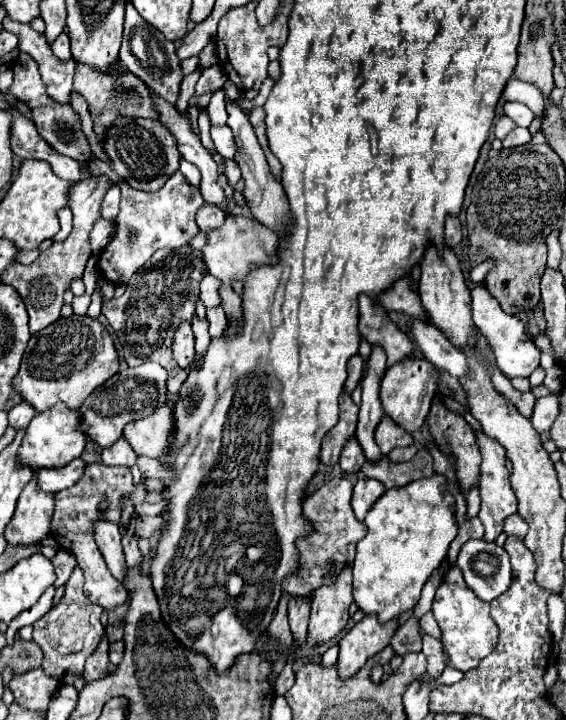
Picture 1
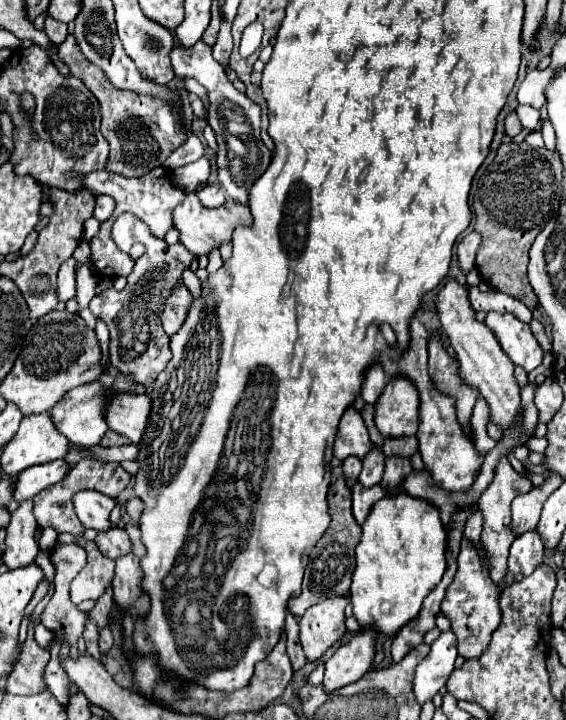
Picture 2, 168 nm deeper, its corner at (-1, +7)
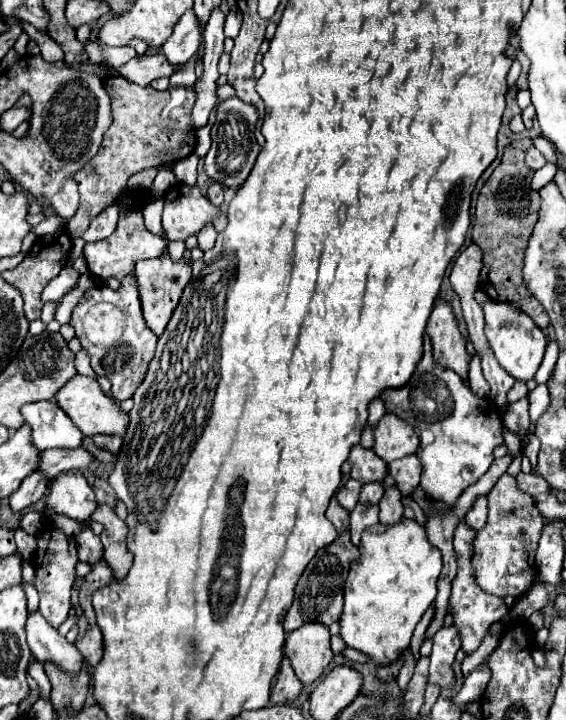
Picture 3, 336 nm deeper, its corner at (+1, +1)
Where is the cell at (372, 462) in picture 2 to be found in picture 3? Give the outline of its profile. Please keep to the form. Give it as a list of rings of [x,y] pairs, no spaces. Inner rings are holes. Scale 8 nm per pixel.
[[[370,481],[370,483],[366,483],[366,485],[362,485],[362,491],[360,491],[360,503],[364,503],[364,505],[374,505],[374,503],[378,503],[380,499],[382,499],[382,495],[384,495],[384,485],[382,485],[382,481]]]

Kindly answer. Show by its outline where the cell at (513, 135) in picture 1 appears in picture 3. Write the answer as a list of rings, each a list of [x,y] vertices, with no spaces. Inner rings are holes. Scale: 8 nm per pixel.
[[[530,147],[530,149],[526,151],[526,163],[536,171],[536,169],[540,169],[540,167],[544,167],[544,165],[546,165],[546,157],[544,157],[538,149]]]

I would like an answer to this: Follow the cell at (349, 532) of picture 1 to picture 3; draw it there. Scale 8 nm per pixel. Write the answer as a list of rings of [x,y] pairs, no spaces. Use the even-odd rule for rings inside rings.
[[[332,497],[330,507],[326,511],[326,517],[332,521],[332,525],[338,531],[338,537],[322,547],[316,557],[308,563],[306,571],[302,573],[298,587],[296,587],[296,599],[294,605],[290,607],[286,619],[284,619],[284,629],[290,633],[298,627],[302,627],[304,623],[324,623],[324,625],[332,625],[334,621],[340,619],[342,607],[344,607],[344,583],[346,583],[346,575],[350,569],[350,563],[354,559],[358,559],[358,547],[352,545],[350,541],[350,531],[348,531],[348,511],[336,501],[336,497]]]

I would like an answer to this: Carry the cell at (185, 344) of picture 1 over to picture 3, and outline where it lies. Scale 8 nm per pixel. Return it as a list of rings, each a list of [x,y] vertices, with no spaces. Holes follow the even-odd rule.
[[[166,257],[166,259],[140,259],[140,261],[136,261],[134,275],[136,275],[138,283],[140,283],[144,319],[148,321],[148,327],[156,335],[162,335],[162,331],[166,329],[168,319],[172,317],[184,287],[190,283],[190,271],[192,269],[190,269],[190,265],[184,259],[178,261],[178,263],[170,261],[170,257]]]

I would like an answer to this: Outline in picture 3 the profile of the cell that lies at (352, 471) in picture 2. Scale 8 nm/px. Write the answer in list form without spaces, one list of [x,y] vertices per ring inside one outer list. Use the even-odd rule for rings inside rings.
[[[348,479],[346,485],[342,485],[340,491],[336,493],[336,499],[340,505],[344,505],[344,509],[352,511],[352,507],[358,501],[358,493],[360,493],[360,483],[356,479]]]

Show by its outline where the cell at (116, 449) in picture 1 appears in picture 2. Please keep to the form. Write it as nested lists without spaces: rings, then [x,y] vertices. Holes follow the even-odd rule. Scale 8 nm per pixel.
[[[106,431],[100,443],[102,443],[104,447],[112,447],[112,445],[128,445],[130,441],[128,441],[126,437],[122,437],[122,435],[118,435],[118,433],[114,433],[114,431]]]

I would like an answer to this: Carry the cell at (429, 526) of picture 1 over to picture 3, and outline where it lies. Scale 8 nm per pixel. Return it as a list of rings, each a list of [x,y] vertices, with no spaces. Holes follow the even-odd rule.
[[[418,521],[372,525],[360,541],[360,557],[352,563],[344,585],[340,635],[348,647],[364,651],[376,663],[392,663],[410,645],[416,623],[434,603],[442,555],[426,539]]]

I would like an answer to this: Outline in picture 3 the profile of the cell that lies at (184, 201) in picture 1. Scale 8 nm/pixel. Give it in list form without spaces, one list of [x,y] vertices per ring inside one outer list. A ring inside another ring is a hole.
[[[136,195],[132,207],[126,205],[126,209],[120,211],[120,219],[118,219],[118,227],[116,231],[102,239],[102,241],[96,241],[96,243],[86,243],[84,247],[84,259],[90,267],[90,273],[100,277],[102,281],[108,281],[108,279],[118,279],[122,281],[128,273],[132,273],[132,263],[138,261],[138,259],[152,259],[152,257],[158,257],[164,249],[164,241],[150,233],[144,225],[144,215],[142,215],[142,205],[144,205],[144,199],[140,195]]]

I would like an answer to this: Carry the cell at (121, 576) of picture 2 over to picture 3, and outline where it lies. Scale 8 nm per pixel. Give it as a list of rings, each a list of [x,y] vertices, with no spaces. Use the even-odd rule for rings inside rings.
[[[100,505],[94,511],[92,519],[100,521],[106,527],[100,533],[100,539],[104,545],[104,559],[108,567],[114,571],[114,577],[120,581],[128,575],[132,567],[132,553],[128,551],[128,545],[126,545],[128,525],[106,505]]]

